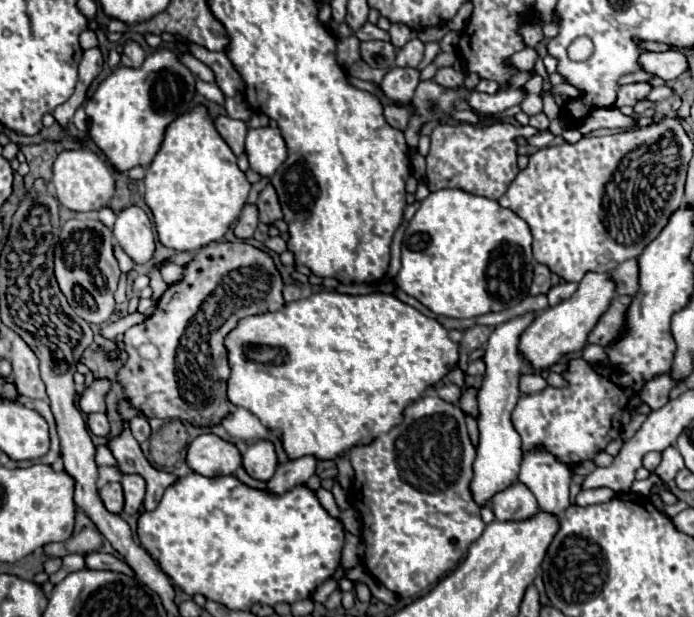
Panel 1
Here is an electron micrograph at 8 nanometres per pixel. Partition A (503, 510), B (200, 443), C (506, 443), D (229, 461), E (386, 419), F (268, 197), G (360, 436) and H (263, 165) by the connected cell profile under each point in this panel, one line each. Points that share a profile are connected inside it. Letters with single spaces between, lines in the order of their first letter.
A
B D
C
E G
F
H

